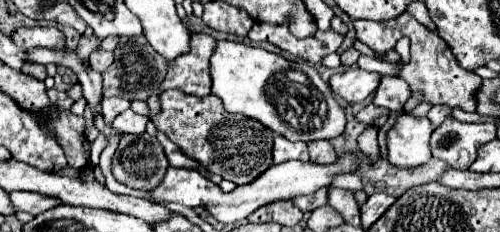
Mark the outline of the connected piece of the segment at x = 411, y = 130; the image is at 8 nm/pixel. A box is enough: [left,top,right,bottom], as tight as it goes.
[389,112,431,168]

